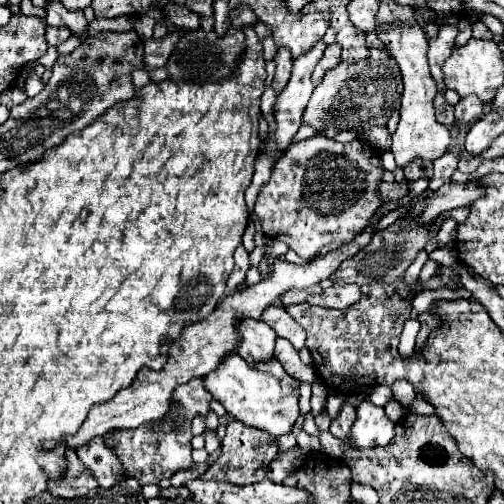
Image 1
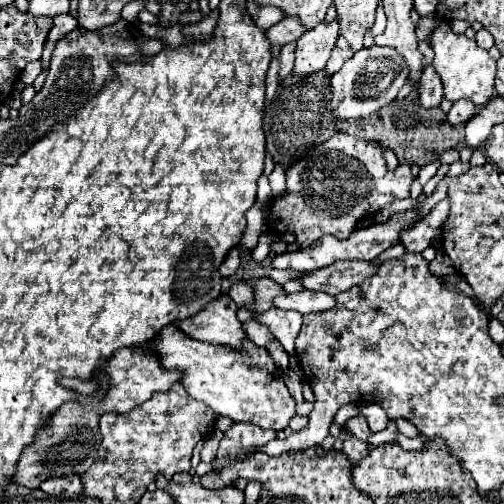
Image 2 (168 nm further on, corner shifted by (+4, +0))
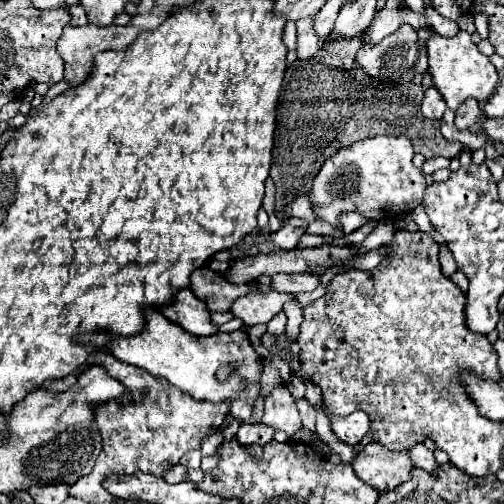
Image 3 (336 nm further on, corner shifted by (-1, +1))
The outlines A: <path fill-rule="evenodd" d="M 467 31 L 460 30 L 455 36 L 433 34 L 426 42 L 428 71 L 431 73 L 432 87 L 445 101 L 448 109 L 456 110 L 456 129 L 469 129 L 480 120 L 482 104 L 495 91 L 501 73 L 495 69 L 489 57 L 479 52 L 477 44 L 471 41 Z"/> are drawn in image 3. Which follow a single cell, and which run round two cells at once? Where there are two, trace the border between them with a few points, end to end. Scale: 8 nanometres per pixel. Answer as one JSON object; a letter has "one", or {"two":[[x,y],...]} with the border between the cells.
{"A":{"two":[[481,104],[475,98],[468,97],[456,110]]}}

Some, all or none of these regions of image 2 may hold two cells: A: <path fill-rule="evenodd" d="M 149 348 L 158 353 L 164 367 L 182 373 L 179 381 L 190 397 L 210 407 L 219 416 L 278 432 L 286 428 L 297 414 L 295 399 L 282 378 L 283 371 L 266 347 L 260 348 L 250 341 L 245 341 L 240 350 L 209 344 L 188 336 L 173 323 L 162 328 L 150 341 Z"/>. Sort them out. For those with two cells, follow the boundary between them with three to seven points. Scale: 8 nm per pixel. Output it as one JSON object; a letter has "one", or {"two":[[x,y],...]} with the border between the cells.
{"A":"one"}

